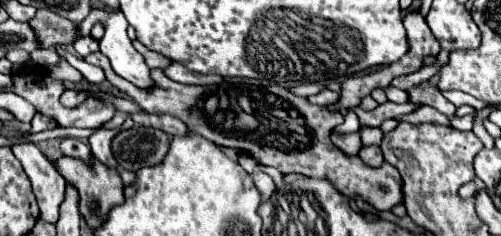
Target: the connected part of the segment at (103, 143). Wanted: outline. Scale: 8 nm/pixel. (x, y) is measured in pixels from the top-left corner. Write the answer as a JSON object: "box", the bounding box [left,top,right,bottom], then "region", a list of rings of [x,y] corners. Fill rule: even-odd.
{"box":[90,130,118,168],"region":[[[96,130],[90,136],[90,148],[92,148],[94,158],[98,158],[108,168],[116,168],[118,166],[118,162],[112,156],[112,150],[110,150],[110,142],[112,142],[112,138],[116,134],[118,134],[118,130]]]}

